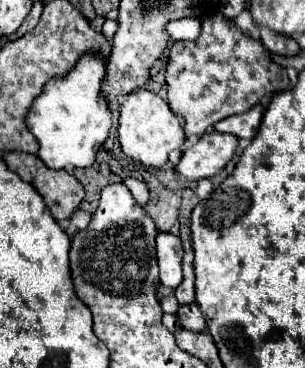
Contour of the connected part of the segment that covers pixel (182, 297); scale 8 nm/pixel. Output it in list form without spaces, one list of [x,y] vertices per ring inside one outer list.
[[[182,262],[182,272],[184,272],[184,278],[182,278],[182,284],[174,290],[174,296],[180,304],[196,302],[196,298],[194,298],[194,270],[188,262]]]

